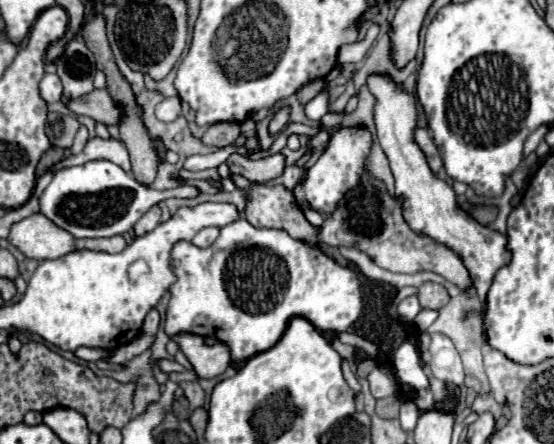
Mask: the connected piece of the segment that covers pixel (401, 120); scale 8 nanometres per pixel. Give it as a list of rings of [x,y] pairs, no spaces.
[[[386,75],[382,77],[370,77],[368,79],[368,89],[376,95],[376,109],[374,109],[374,119],[376,119],[376,129],[378,129],[378,141],[390,161],[390,169],[392,169],[392,175],[396,179],[396,197],[404,197],[404,219],[406,223],[418,231],[418,233],[424,233],[428,237],[432,237],[434,241],[438,243],[444,243],[446,247],[450,247],[452,251],[456,251],[462,259],[464,259],[464,265],[468,267],[470,271],[470,277],[474,281],[474,289],[476,289],[476,295],[478,299],[482,301],[483,307],[486,305],[486,296],[488,295],[488,289],[492,285],[492,281],[498,269],[504,265],[508,265],[510,261],[510,251],[508,251],[508,239],[503,234],[493,231],[490,227],[484,227],[480,225],[478,221],[474,221],[470,215],[466,215],[458,203],[456,203],[456,195],[452,191],[450,185],[446,185],[442,179],[438,179],[428,163],[426,163],[426,157],[424,153],[420,151],[420,147],[414,143],[414,129],[416,129],[416,97],[414,95],[408,95],[404,93],[398,85],[394,85]]]

